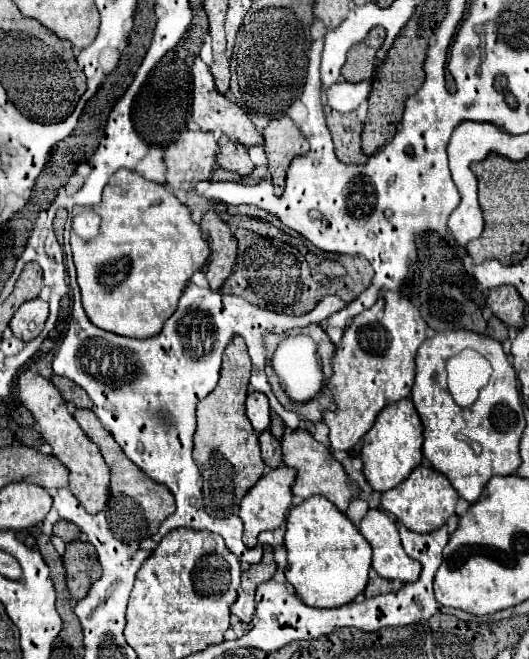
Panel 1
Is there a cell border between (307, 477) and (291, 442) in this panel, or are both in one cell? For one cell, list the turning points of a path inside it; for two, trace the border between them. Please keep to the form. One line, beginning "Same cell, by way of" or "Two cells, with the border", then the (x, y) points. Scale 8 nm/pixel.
Same cell, by way of (307, 467)

